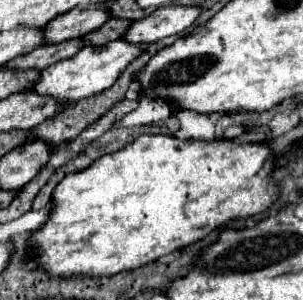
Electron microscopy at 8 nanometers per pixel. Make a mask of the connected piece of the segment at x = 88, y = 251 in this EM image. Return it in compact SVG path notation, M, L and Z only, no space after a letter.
M142 134L138 136L132 144L128 144L126 148L106 154L102 158L98 158L96 162L92 162L86 170L68 174L64 180L58 182L58 186L52 192L52 208L48 214L48 220L42 228L34 230L30 236L30 244L34 248L34 262L48 274L48 276L60 276L60 278L68 278L68 276L90 276L90 278L100 278L100 276L114 276L118 272L124 270L134 270L140 268L144 264L150 264L154 260L158 260L160 256L166 256L174 250L180 250L192 242L202 240L206 234L210 234L216 226L234 220L234 218L248 218L254 216L262 210L266 210L278 194L278 186L272 182L272 170L274 166L274 158L272 158L272 150L264 144L236 144L232 140L214 140L214 142L200 142L200 140L178 140L176 136L164 136L164 134Z

